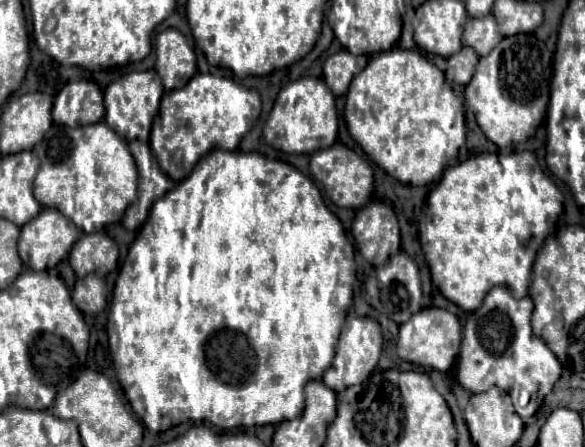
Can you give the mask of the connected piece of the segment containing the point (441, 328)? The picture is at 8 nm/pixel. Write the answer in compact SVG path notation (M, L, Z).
M429 307L413 315L407 323L399 329L399 341L397 341L397 355L409 363L435 369L435 371L449 371L455 363L455 357L459 355L461 345L461 323L459 319L439 307Z

